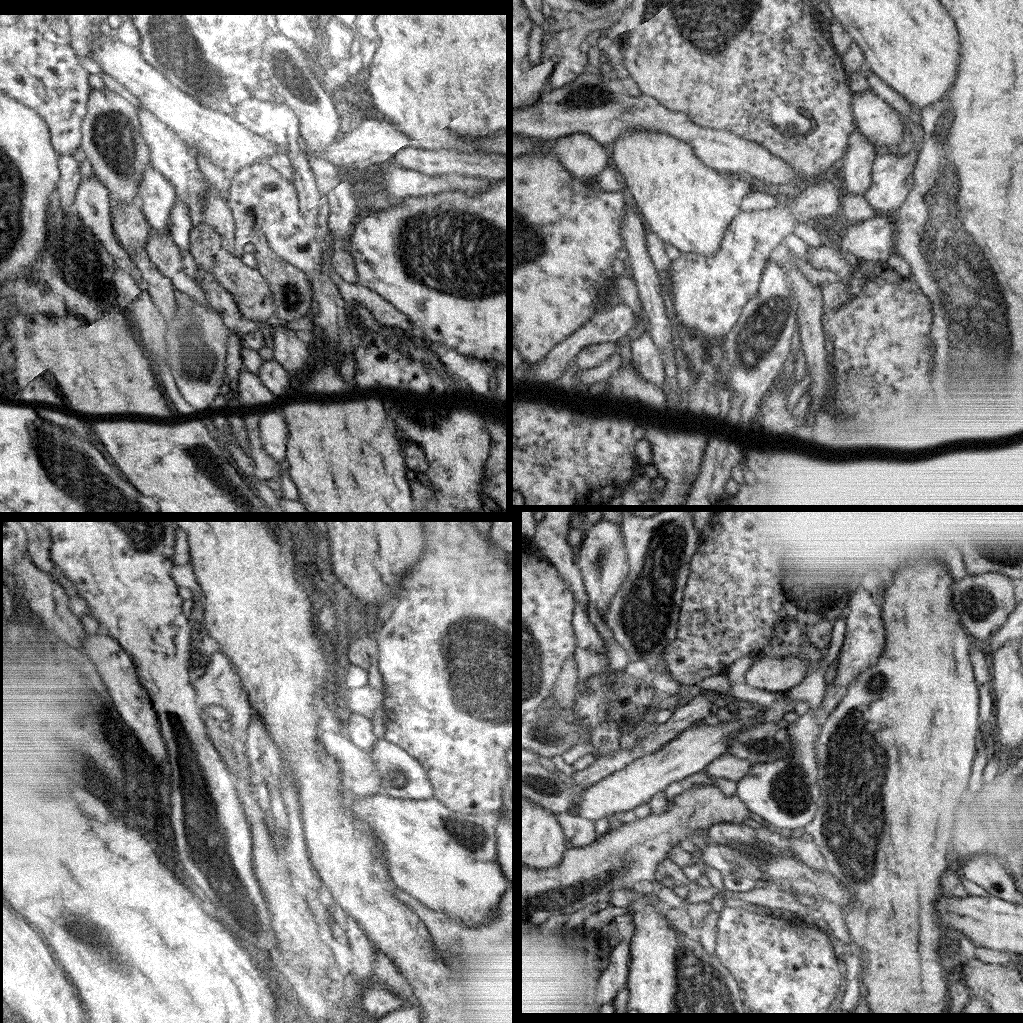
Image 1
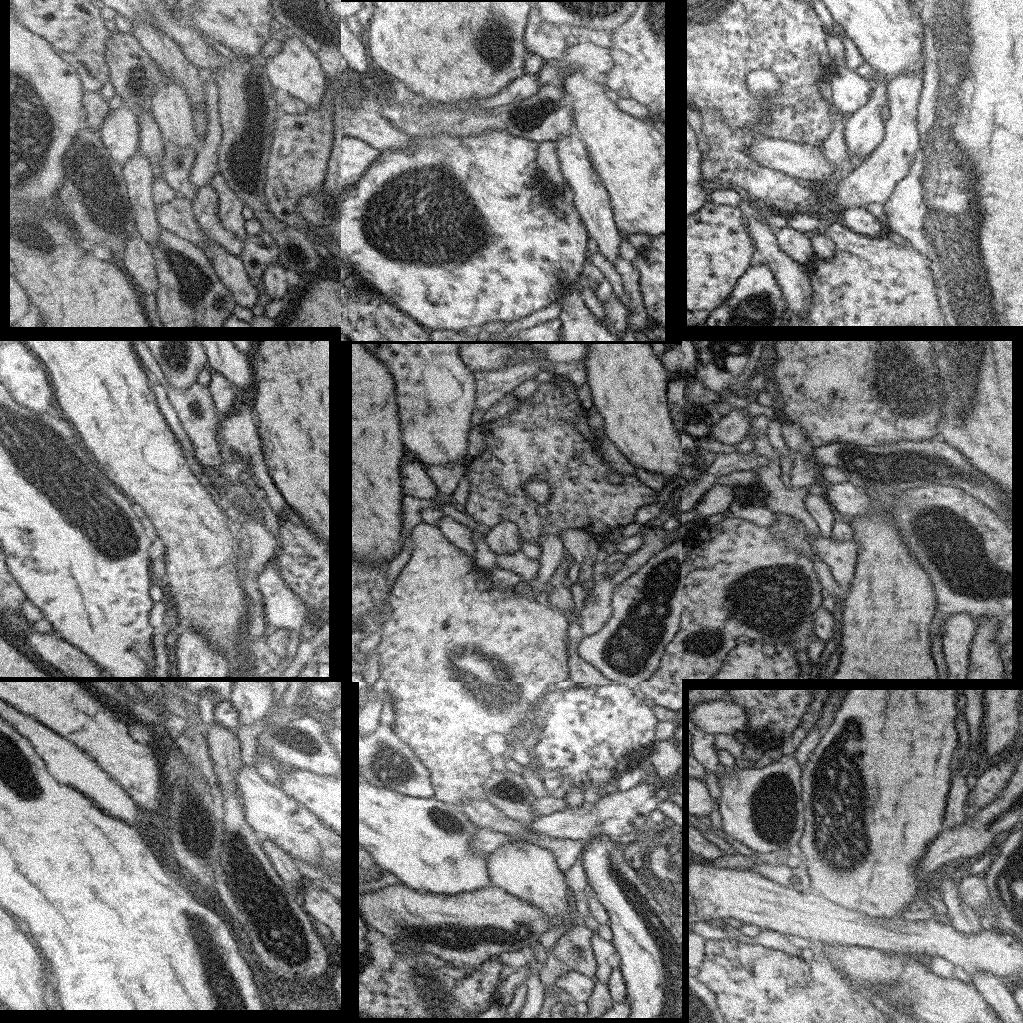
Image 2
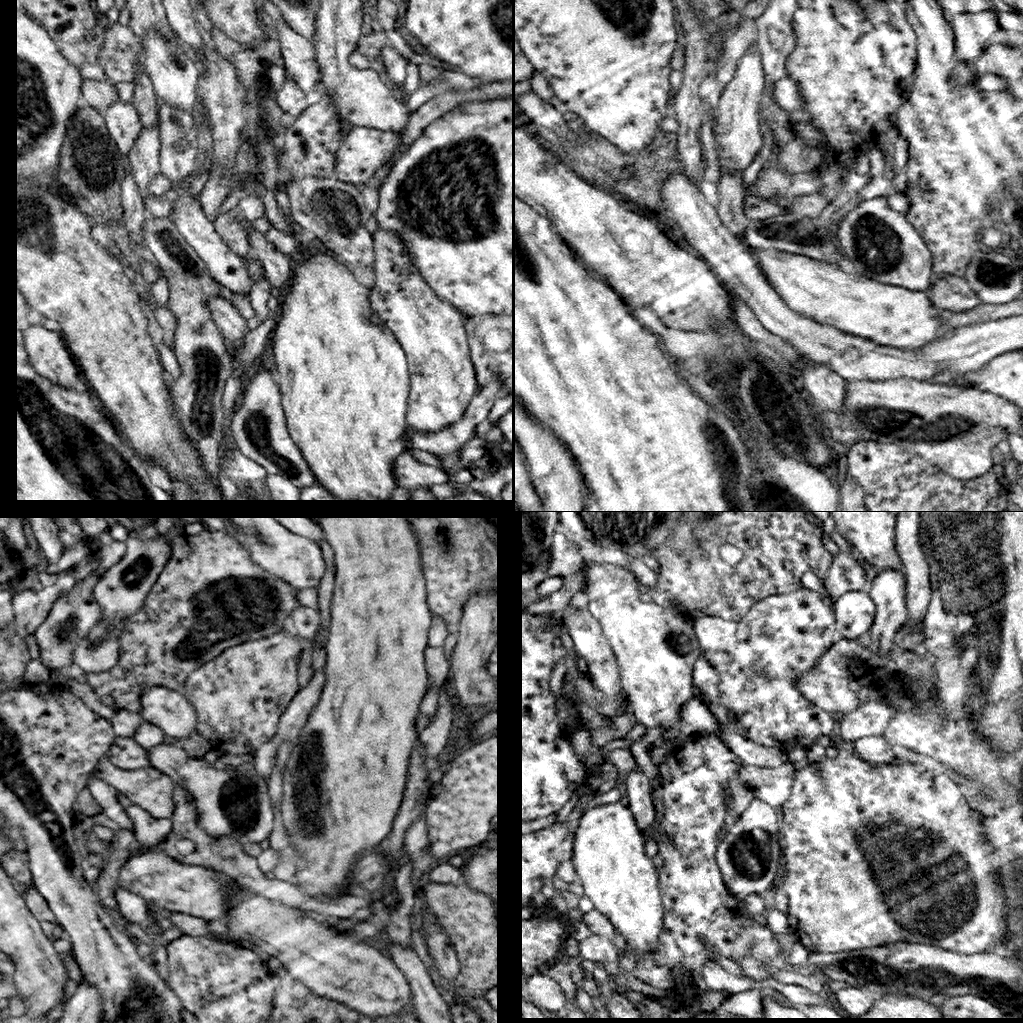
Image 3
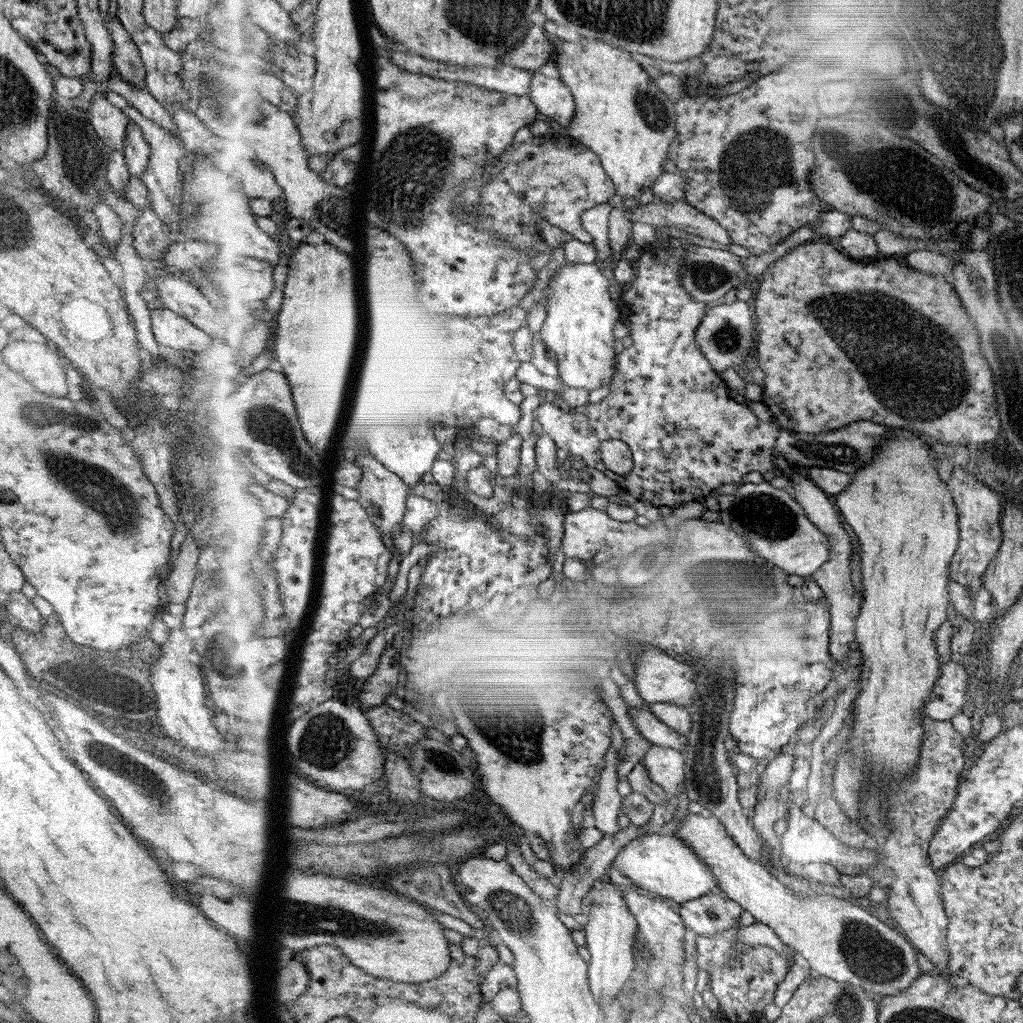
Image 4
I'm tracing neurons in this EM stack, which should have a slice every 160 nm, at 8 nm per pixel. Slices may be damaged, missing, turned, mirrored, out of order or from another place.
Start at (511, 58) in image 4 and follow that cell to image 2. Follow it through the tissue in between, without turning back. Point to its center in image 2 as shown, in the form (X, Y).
(548, 40)

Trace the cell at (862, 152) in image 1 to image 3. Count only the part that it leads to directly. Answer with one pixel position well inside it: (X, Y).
(888, 591)

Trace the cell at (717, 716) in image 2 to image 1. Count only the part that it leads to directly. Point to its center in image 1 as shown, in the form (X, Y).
(775, 675)

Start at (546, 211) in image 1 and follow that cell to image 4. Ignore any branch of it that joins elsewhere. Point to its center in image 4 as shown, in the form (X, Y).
(436, 135)

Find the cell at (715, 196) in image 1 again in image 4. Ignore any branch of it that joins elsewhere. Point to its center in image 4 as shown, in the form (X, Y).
(620, 113)

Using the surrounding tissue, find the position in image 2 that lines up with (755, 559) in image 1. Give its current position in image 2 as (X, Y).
(718, 595)

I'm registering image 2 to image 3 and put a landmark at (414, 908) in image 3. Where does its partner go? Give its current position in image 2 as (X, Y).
(947, 910)

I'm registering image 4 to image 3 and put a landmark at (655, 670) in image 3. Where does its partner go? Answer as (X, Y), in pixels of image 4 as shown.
(636, 154)

